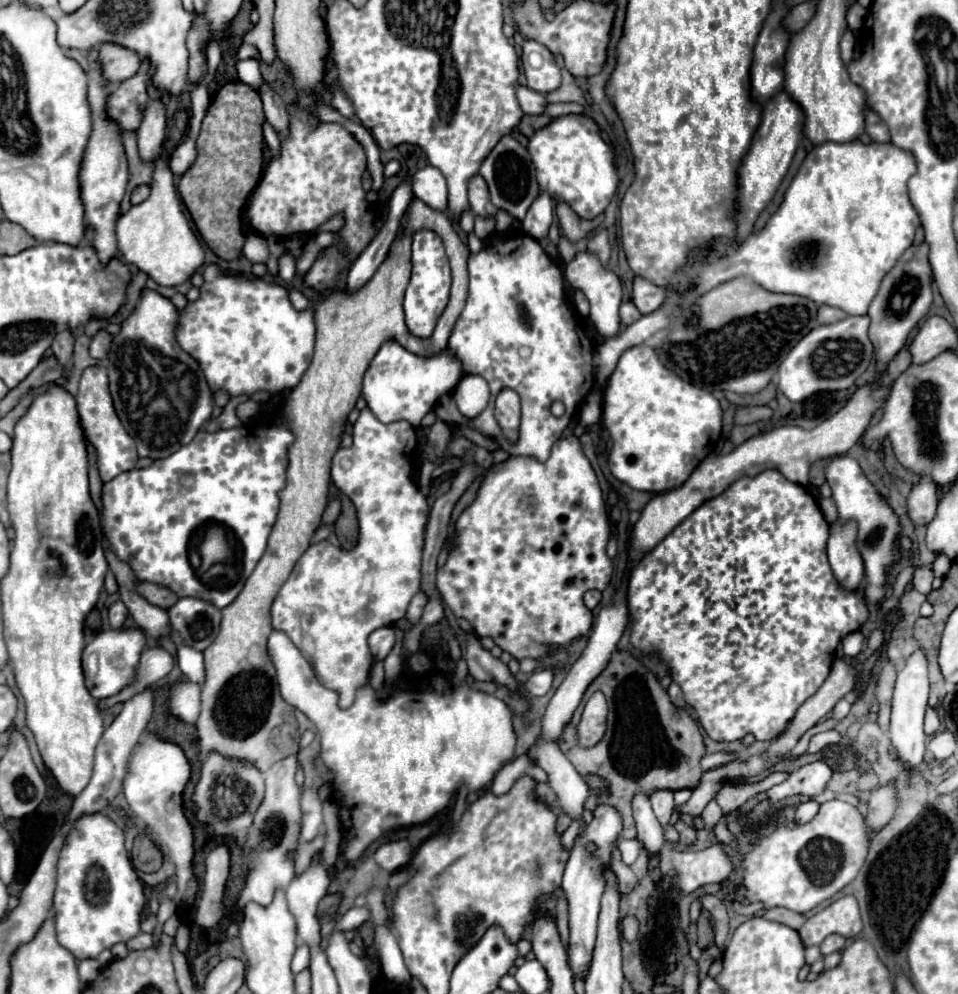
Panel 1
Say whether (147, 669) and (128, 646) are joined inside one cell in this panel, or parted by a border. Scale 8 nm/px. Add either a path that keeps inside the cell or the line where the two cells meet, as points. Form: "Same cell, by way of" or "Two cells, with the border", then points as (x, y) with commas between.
Two cells, with the border (97, 700), (116, 695), (126, 685), (134, 681), (140, 655), (147, 646)

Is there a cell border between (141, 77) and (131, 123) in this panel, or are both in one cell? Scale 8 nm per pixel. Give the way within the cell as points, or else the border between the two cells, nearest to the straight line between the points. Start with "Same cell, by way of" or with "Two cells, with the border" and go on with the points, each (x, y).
Same cell, by way of (133, 102)

